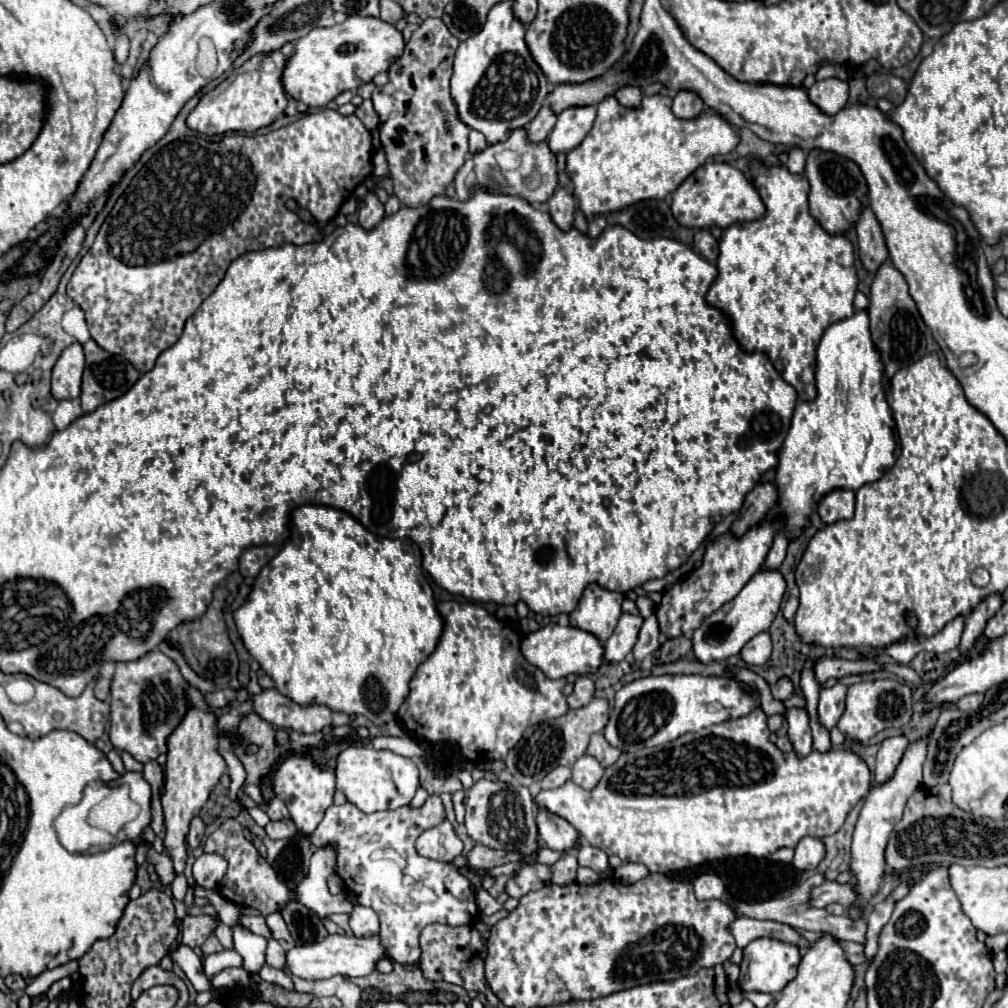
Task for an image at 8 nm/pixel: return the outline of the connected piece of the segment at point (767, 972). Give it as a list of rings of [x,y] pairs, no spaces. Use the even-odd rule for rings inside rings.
[[[757,938],[743,950],[743,962],[741,962],[741,988],[743,990],[757,990],[757,992],[769,992],[777,994],[797,976],[797,966],[801,962],[799,946],[781,942],[775,938]]]

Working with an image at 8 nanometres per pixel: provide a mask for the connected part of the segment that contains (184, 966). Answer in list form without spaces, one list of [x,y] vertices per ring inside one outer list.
[[[179,946],[177,950],[171,950],[169,954],[181,966],[181,970],[187,974],[187,978],[193,982],[195,990],[209,990],[211,988],[211,982],[203,974],[203,962],[191,948]]]

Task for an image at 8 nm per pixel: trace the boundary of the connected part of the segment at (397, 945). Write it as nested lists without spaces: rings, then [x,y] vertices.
[[[431,794],[421,808],[413,806],[403,806],[397,810],[387,810],[387,812],[373,812],[365,814],[351,802],[345,802],[341,806],[333,804],[325,810],[323,820],[311,834],[309,842],[315,848],[323,846],[333,846],[337,852],[337,874],[343,878],[347,884],[349,896],[353,894],[353,900],[373,908],[379,914],[381,922],[381,940],[389,952],[389,958],[399,962],[399,964],[415,964],[421,956],[419,950],[419,932],[433,922],[439,924],[475,924],[479,916],[479,908],[475,902],[475,890],[471,882],[457,870],[455,864],[451,862],[437,862],[425,856],[419,856],[415,850],[415,840],[417,836],[425,830],[431,828],[433,824],[439,824],[445,818],[445,808],[439,798],[439,794]]]

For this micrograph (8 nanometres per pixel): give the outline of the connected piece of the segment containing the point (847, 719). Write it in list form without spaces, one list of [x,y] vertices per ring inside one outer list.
[[[895,678],[867,680],[867,682],[857,682],[857,684],[849,686],[847,708],[845,708],[845,714],[841,716],[837,728],[843,734],[847,734],[849,738],[867,742],[881,730],[907,726],[911,716],[913,716],[913,692],[905,682],[899,682]]]

